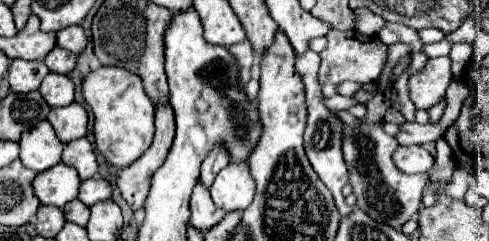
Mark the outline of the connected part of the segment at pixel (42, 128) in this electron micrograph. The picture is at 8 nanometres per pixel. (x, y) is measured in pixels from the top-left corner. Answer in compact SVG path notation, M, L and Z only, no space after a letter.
M48 120L38 122L20 138L20 160L26 168L44 172L60 162L64 144L56 138Z

